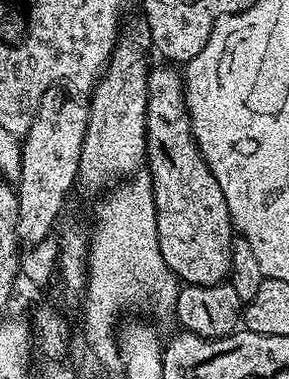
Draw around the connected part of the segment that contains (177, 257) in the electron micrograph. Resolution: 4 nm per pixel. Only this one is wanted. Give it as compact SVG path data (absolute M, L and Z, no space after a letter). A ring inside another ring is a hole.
M164 66L168 68L153 67L148 74L148 111L145 118L145 130L147 136L145 138L146 153L146 172L152 175L153 184L150 185L152 193L152 202L156 207L156 237L158 238L158 246L162 258L166 262L169 273L173 277L177 276L180 282L184 284L197 284L198 286L210 286L211 284L222 284L229 279L228 271L230 270L230 262L232 261L232 242L234 239L234 229L232 227L232 219L230 218L230 210L226 206L226 198L222 194L222 186L218 186L218 182L214 178L212 171L209 170L204 156L200 149L196 147L196 140L192 137L192 119L188 116L188 106L184 102L184 82L179 71L176 72L175 67Z

